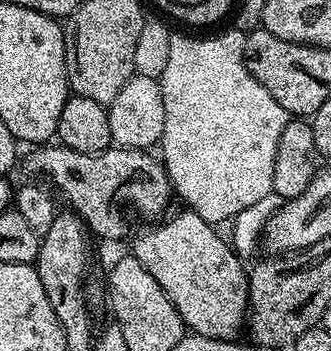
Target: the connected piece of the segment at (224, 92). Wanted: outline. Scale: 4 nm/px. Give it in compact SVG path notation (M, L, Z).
M233 27L227 28L227 33L218 33L215 37L185 37L184 34L175 32L172 36L172 48L170 48L168 54L168 64L164 67L164 75L160 78L160 84L162 87L162 94L164 95L164 135L162 136L160 142L160 152L161 160L166 166L166 174L170 176L170 184L172 186L173 192L176 194L177 200L178 197L183 201L185 208L191 213L200 215L200 219L204 219L208 224L218 227L221 226L221 221L225 223L230 223L233 221L234 217L240 214L240 211L247 210L248 207L251 207L252 203L259 202L260 199L273 194L274 188L272 187L272 171L274 170L274 160L276 159L276 147L280 147L280 135L284 135L284 129L286 124L291 121L291 114L284 111L284 107L280 107L280 103L276 103L276 99L272 99L272 95L268 95L268 90L265 87L260 87L260 83L256 83L256 79L248 71L246 66L246 60L244 59L244 43L246 42L246 33L239 31Z

